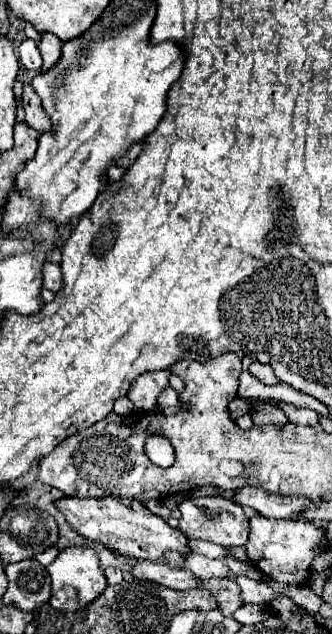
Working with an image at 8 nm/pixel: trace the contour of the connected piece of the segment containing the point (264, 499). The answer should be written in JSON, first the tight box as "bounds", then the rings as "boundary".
{"bounds":[235,487,313,519],"boundary":[[[241,487],[235,493],[235,501],[243,507],[251,507],[253,511],[271,517],[271,519],[291,519],[293,515],[301,515],[313,501],[305,497],[285,497],[273,495],[259,487]]]}

